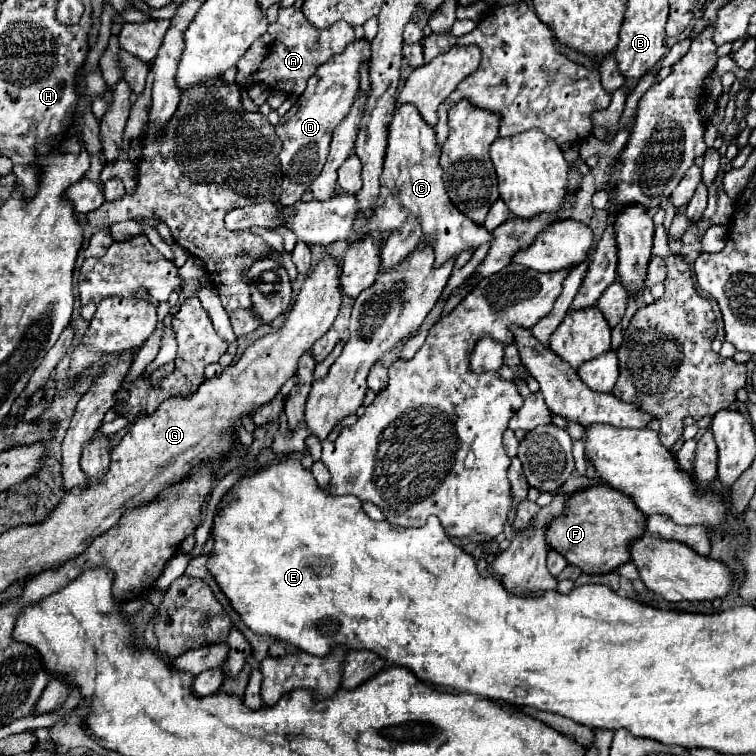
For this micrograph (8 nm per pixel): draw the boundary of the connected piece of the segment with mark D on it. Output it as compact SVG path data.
M356 40L346 48L346 52L332 56L314 76L310 76L308 86L300 100L280 118L276 126L276 134L282 140L282 152L280 152L280 164L283 173L282 194L280 204L292 206L300 200L300 196L310 188L310 184L318 178L322 172L322 166L328 156L330 138L336 128L346 116L348 110L358 94L358 64L366 60L370 62L370 42L368 40Z

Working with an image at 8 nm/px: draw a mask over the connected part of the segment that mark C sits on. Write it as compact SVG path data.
M402 106L396 108L394 112L394 120L390 124L390 132L388 132L388 150L386 150L386 160L384 160L384 172L380 176L380 196L376 200L376 206L372 208L372 218L370 218L370 228L382 228L382 230L390 230L394 232L396 228L402 226L402 222L408 216L416 216L422 224L422 242L426 244L434 244L434 252L436 252L436 264L444 264L444 260L462 254L466 248L478 248L484 242L492 240L492 234L484 228L484 226L476 226L470 218L462 216L456 206L450 202L444 182L442 182L442 168L438 164L440 158L440 148L436 146L436 136L432 126L428 126L422 116L418 114L418 110L414 106Z

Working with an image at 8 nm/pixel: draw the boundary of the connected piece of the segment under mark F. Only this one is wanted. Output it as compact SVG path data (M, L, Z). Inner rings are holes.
M596 484L574 492L566 500L566 510L546 526L546 542L562 554L568 564L578 566L584 574L608 574L630 560L630 542L644 532L646 516L622 492Z

